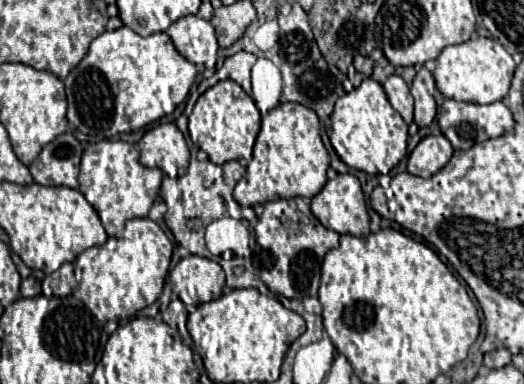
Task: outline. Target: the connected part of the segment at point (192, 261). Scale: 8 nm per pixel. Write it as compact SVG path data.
M187 256L169 272L168 282L185 304L203 304L221 296L225 272L209 258Z

